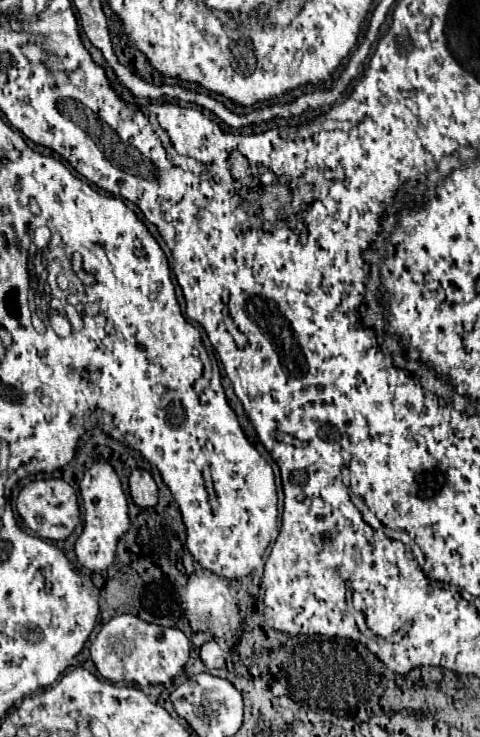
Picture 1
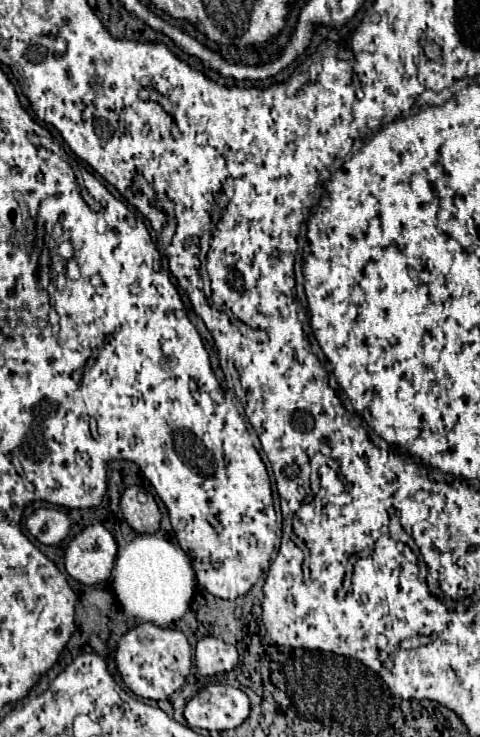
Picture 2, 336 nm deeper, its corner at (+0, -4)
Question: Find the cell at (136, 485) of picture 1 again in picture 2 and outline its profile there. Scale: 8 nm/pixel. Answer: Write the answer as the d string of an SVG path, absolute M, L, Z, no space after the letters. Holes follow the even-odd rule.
M128 487L122 495L120 507L126 523L138 533L154 533L160 527L160 511L152 495L148 495L146 503L138 501L138 487Z

